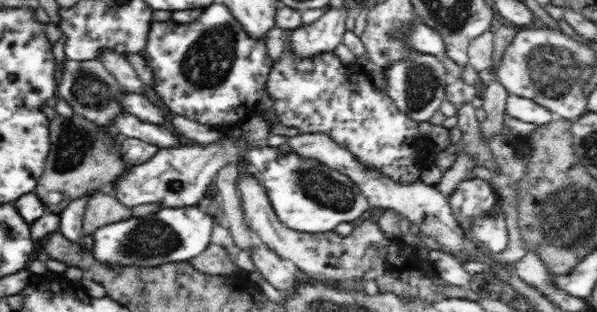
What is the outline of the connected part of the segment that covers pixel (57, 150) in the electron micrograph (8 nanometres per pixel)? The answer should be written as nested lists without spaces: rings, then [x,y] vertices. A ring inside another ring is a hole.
[[[76,112],[72,116],[57,114],[48,120],[48,126],[51,149],[34,191],[52,213],[61,214],[73,200],[88,193],[115,190],[117,182],[132,166],[122,158],[123,137],[114,129],[100,126]]]

